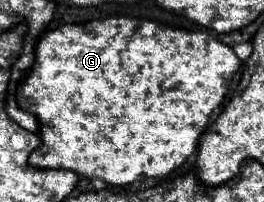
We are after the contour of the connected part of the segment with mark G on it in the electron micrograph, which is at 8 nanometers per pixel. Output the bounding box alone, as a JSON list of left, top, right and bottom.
[16,16,240,186]

